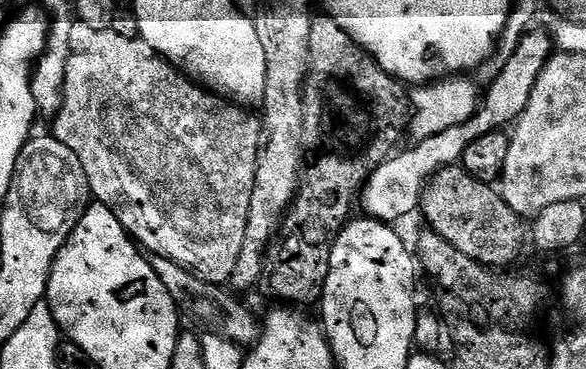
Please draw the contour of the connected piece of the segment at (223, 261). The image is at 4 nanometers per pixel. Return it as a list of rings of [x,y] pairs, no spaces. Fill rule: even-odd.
[[[76,21],[73,32],[69,32],[69,52],[65,68],[65,84],[63,85],[63,106],[53,119],[54,137],[61,140],[81,160],[85,168],[85,176],[89,180],[94,201],[101,206],[108,206],[121,220],[127,233],[148,255],[157,258],[168,258],[171,262],[181,264],[186,270],[196,274],[205,282],[227,284],[231,281],[231,273],[237,264],[237,256],[241,256],[241,244],[245,240],[245,224],[249,220],[249,200],[253,196],[253,184],[257,172],[257,156],[259,144],[263,141],[263,123],[258,113],[250,114],[250,109],[236,104],[202,86],[187,77],[174,62],[167,61],[142,38],[126,39],[110,28],[94,30],[89,24]]]

